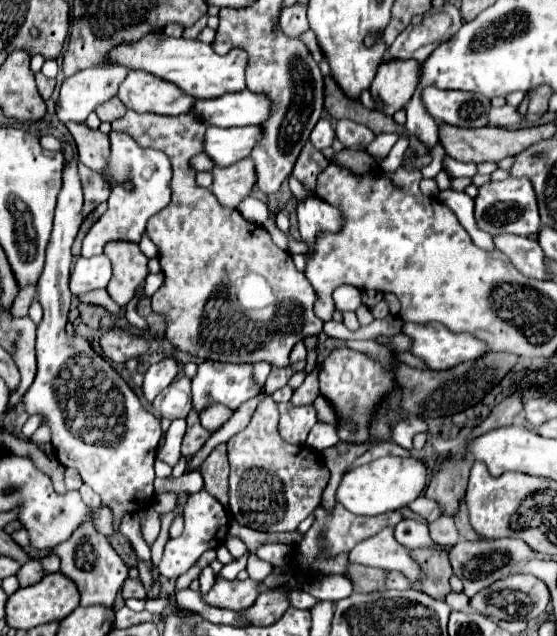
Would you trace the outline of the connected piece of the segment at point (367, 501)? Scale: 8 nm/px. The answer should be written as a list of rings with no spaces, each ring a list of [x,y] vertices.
[[[385,456],[345,474],[337,488],[335,498],[353,514],[377,516],[389,510],[405,508],[409,502],[419,498],[425,488],[427,488],[427,464],[423,460],[417,460],[413,456],[409,458]]]

